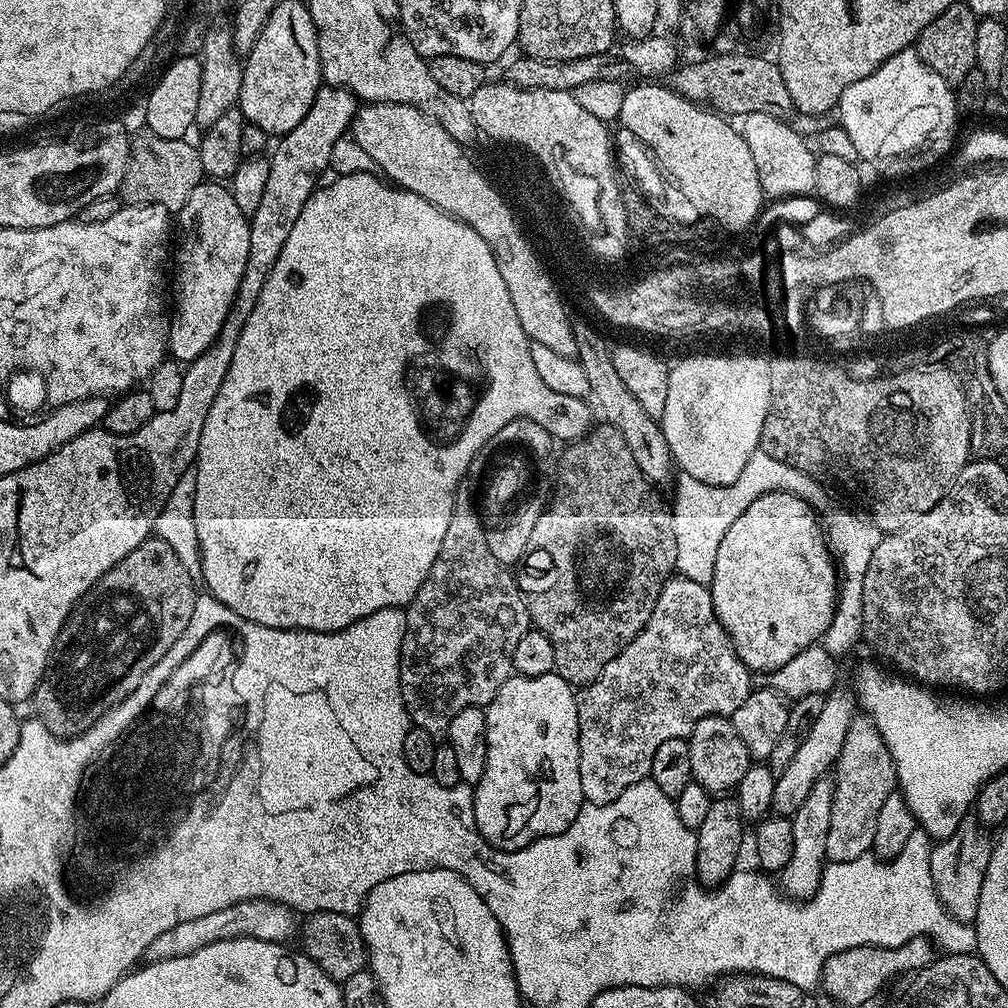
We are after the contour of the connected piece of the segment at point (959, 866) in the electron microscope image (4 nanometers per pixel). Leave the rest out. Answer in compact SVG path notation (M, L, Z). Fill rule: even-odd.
M971 823L961 824L957 832L939 841L930 854L930 870L938 898L944 909L964 924L972 924L978 914L978 898L982 894L982 882L993 846L989 833L983 827Z

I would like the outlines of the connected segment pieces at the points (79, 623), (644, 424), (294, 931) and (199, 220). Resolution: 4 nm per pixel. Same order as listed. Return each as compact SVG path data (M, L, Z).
M155 534L130 550L68 615L48 669L36 687L35 715L58 737L82 734L122 698L134 694L146 670L186 630L198 589L170 542Z
M579 323L574 324L571 329L576 348L575 357L586 371L586 380L590 383L589 395L598 407L599 415L601 412L603 416L601 419L622 434L626 446L630 447L634 462L637 462L645 478L653 485L660 486L660 483L666 481L671 472L671 476L674 472L672 452L666 442L663 427L659 421L650 418L646 410L643 410L641 403L638 402L638 398L635 398L630 390L626 390L622 378L618 375L618 370L614 369L610 344L607 344L590 326Z
M243 900L234 906L226 906L226 910L214 910L214 914L202 914L202 918L178 922L170 930L158 934L154 942L150 942L146 956L149 961L184 958L186 954L194 954L194 950L210 946L210 942L234 938L258 938L262 942L287 945L292 942L288 940L297 939L301 927L302 920L295 908L279 904L277 900Z
M202 182L178 213L180 249L175 249L174 311L168 326L171 359L190 362L198 358L218 338L242 282L250 258L249 217L238 210L231 191L220 182Z

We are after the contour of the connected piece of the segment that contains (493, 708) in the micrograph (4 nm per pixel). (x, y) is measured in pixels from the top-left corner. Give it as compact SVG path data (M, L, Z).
M555 672L542 674L541 676L518 676L511 675L504 685L498 690L498 694L486 706L486 722L488 723L488 733L486 734L486 770L482 770L482 778L476 785L472 797L474 798L474 822L486 838L488 844L495 848L501 848L503 852L513 852L519 848L525 848L528 844L533 844L536 840L541 840L543 836L557 836L566 831L578 818L578 810L586 803L582 794L582 774L580 773L580 739L578 738L578 710L576 709L577 693L573 685L568 684L561 676Z

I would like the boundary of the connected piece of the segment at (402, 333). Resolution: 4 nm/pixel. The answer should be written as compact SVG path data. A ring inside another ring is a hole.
M352 172L352 173L350 173L350 174L349 174L349 176L340 176L340 177L338 177L338 178L337 178L337 180L332 180L332 181L330 181L330 182L329 182L329 184L328 184L328 185L326 185L326 184L327 184L327 183L325 183L325 184L324 184L324 185L323 185L323 186L320 186L320 187L317 187L317 189L316 189L316 191L315 191L315 192L313 192L313 194L312 194L312 197L310 197L310 198L309 198L309 200L308 200L308 201L307 201L307 202L306 202L306 206L302 206L302 214L298 214L298 218L297 218L297 219L296 219L296 221L295 221L295 222L294 222L294 227L293 227L293 228L292 228L292 229L290 229L290 235L288 235L288 236L287 236L287 238L286 238L286 246L282 246L282 254L278 254L278 262L274 262L274 270L270 270L270 278L266 278L266 286L262 286L262 294L258 294L258 302L254 302L254 310L250 310L250 318L246 318L246 322L245 322L245 323L244 323L244 325L243 325L243 326L242 326L242 330L241 330L241 331L240 331L240 337L239 337L239 338L238 338L238 346L234 346L234 358L230 358L230 370L226 370L226 379L224 379L224 380L223 380L223 382L222 382L222 386L221 386L221 388L220 388L220 389L219 389L219 390L218 390L218 394L217 394L217 396L216 396L216 397L215 397L215 398L214 398L214 406L210 406L210 414L206 414L206 426L202 426L202 438L201 438L201 439L200 439L200 445L199 445L199 446L198 446L198 454L197 454L197 455L196 455L196 463L195 463L195 465L194 465L194 471L195 471L195 473L196 473L196 489L195 489L195 490L194 490L194 530L198 530L198 546L199 546L199 547L200 547L200 576L201 576L201 577L202 577L202 581L203 581L203 580L204 580L204 584L205 584L205 586L206 586L206 587L208 587L208 588L205 588L205 589L207 589L207 591L208 591L208 592L209 592L209 593L210 593L210 594L211 594L211 596L213 596L213 597L214 597L214 598L218 598L218 602L222 602L222 603L223 603L223 604L224 604L224 605L226 605L226 606L227 606L227 607L228 607L228 608L229 608L229 609L230 609L230 610L234 610L234 614L238 614L238 615L239 615L239 616L241 616L241 617L242 617L242 618L246 618L246 619L247 619L247 620L252 620L252 621L254 621L254 623L255 623L255 624L261 624L261 625L262 625L262 626L270 626L270 627L271 627L271 628L301 628L301 629L302 629L302 630L306 630L306 631L307 631L307 632L337 632L337 631L338 631L338 630L342 630L342 629L343 629L343 628L345 628L345 627L346 627L346 626L350 626L350 625L351 625L351 624L353 624L353 623L354 623L354 622L358 622L358 621L359 621L359 620L361 620L361 619L362 619L362 618L366 618L366 617L367 617L367 616L369 616L369 615L370 615L370 614L374 614L374 613L375 613L375 612L377 612L377 611L378 611L378 610L386 610L386 609L387 609L387 608L404 608L404 607L405 607L405 606L407 606L407 605L408 605L408 603L410 603L410 602L411 602L411 600L412 600L412 599L413 599L413 598L414 598L414 594L418 594L418 590L419 590L419 589L420 589L420 587L421 587L421 586L422 586L422 582L426 582L426 574L430 574L430 566L434 566L434 558L438 558L438 550L442 550L442 538L446 538L446 526L450 526L450 514L451 514L451 513L452 513L452 511L453 511L453 510L454 510L454 502L455 502L455 501L456 501L456 491L457 491L457 490L458 490L458 486L459 486L459 485L460 485L460 484L461 484L461 481L462 481L462 480L464 480L464 478L465 478L465 477L467 477L467 476L468 476L468 467L470 467L470 466L471 466L471 462L472 462L472 461L473 461L473 460L474 460L474 458L475 458L475 456L476 456L476 455L477 455L477 454L478 454L478 452L479 452L479 451L480 451L480 450L481 450L481 448L482 448L482 446L484 446L484 445L486 445L486 442L488 442L488 441L490 441L490 438L492 438L492 437L493 437L493 436L494 436L494 434L497 434L497 432L498 432L498 430L500 430L500 429L502 429L502 426L506 426L506 424L507 424L507 423L508 423L508 422L514 422L514 420L515 420L515 419L530 419L530 420L533 420L533 421L534 421L534 422L536 422L536 423L537 423L537 424L539 424L539 426L542 426L542 428L543 428L543 429L544 429L544 430L546 430L546 431L548 431L548 432L549 432L549 434L551 434L551 435L552 435L552 437L553 437L553 439L554 439L554 440L555 440L555 441L556 441L556 442L562 442L562 440L564 440L564 441L563 441L563 442L571 442L571 441L574 441L574 440L581 440L581 438L582 438L582 437L584 437L584 436L587 436L587 435L588 435L588 433L589 433L589 432L591 432L591 431L592 431L592 429L593 429L593 427L594 427L594 421L592 421L592 412L593 412L593 416L594 416L594 408L593 408L593 405L592 405L592 404L591 404L591 403L589 403L589 401L588 401L588 400L587 400L587 399L584 399L584 398L581 398L581 397L579 397L579 396L571 396L571 395L570 395L570 394L558 394L558 390L550 390L550 386L546 386L546 382L542 382L542 377L540 377L540 375L539 375L539 374L538 374L538 369L536 369L536 368L535 368L535 366L534 366L534 357L532 357L532 344L531 344L531 343L530 343L530 341L529 341L529 338L528 338L528 335L527 335L527 334L526 334L526 333L525 333L525 332L524 332L524 331L523 331L523 330L522 330L522 322L518 322L518 314L514 314L514 302L510 302L510 290L506 290L506 282L502 282L502 274L498 274L498 266L497 266L497 265L496 265L496 259L495 259L495 258L494 258L494 254L493 254L493 253L492 253L492 251L491 251L491 250L490 250L490 246L486 246L486 242L485 242L485 241L484 241L484 239L482 239L482 237L481 237L481 236L479 236L479 234L478 234L478 233L477 233L477 232L475 232L475 230L473 230L473 229L472 229L472 227L470 227L470 226L469 226L469 224L464 224L464 223L463 223L463 222L461 222L461 220L457 220L457 219L456 219L456 217L455 217L455 216L449 216L449 215L448 215L448 213L447 213L447 212L443 212L443 210L442 210L442 209L441 209L441 208L439 208L439 207L438 207L438 206L434 206L434 205L433 205L433 204L431 204L431 202L430 202L430 201L428 201L428 200L427 200L427 199L426 199L426 198L422 198L422 197L421 197L421 196L419 196L419 195L418 195L418 194L414 194L414 193L413 193L413 192L407 192L407 191L406 191L406 189L405 189L405 188L402 188L402 187L399 187L399 186L397 186L397 185L395 185L395 184L393 184L393 183L391 183L391 182L389 182L389 181L388 181L388 180L387 180L387 179L384 179L384 178L381 178L381 177L380 177L380 176L379 176L379 175L376 175L376 176L371 176L371 174L370 174L370 173L368 173L368 172ZM435 304L441 304L441 306L442 306L442 307L444 307L444 308L445 308L445 310L446 310L446 311L448 311L448 329L446 329L446 330L445 330L445 332L444 332L444 337L442 337L442 338L441 338L441 340L440 340L440 345L436 345L436 344L435 344L435 342L434 342L434 341L432 341L432 340L431 340L431 338L430 338L430 337L428 337L428 336L427 336L427 334L426 334L426 333L424 333L424 328L423 328L423 326L422 326L422 325L420 325L420 319L422 319L422 318L423 318L423 316L424 316L424 311L426 311L426 310L427 310L427 308L432 308L432 307L434 307L434 306L435 306ZM454 364L462 364L462 366L460 366L460 368L458 368L458 370L456 370L456 372L454 372L454 374L452 374L452 370L454 370Z

